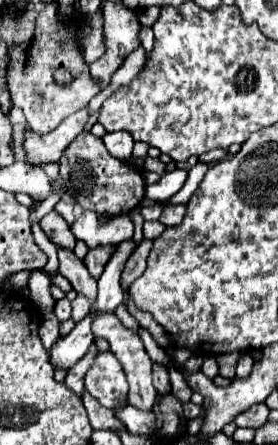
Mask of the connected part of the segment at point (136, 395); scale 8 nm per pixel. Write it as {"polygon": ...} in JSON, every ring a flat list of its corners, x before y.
{"polygon":[[96,312,96,314,94,314,94,320,92,320,92,334,94,334,96,338,108,340,110,350,114,350,114,356,120,358,122,368,126,370,128,384,130,384,130,394,128,394,130,404,136,406,136,408,140,408,140,410,152,410,158,392,156,392,156,388,154,388,154,384,152,384,152,360,150,360,150,356,146,354,140,336,134,334,132,330,128,330,128,328,116,318,114,312,100,312,100,314]]}

